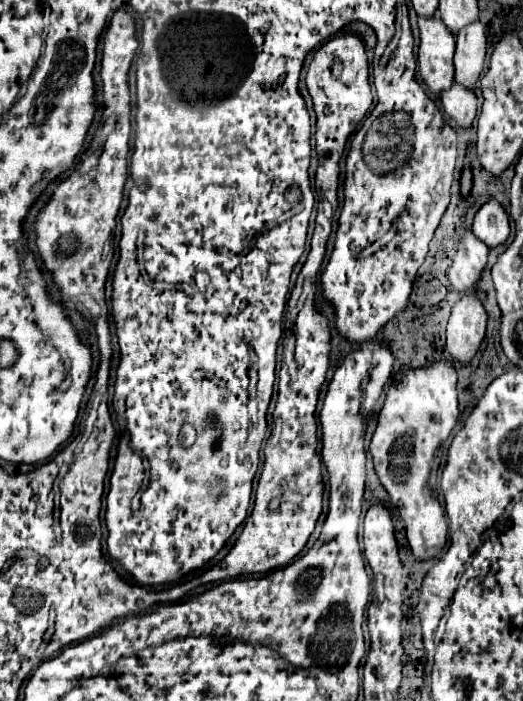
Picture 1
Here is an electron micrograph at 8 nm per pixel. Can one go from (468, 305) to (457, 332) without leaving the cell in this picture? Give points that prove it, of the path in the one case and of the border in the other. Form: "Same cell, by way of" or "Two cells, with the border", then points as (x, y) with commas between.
Same cell, by way of (459, 318)

